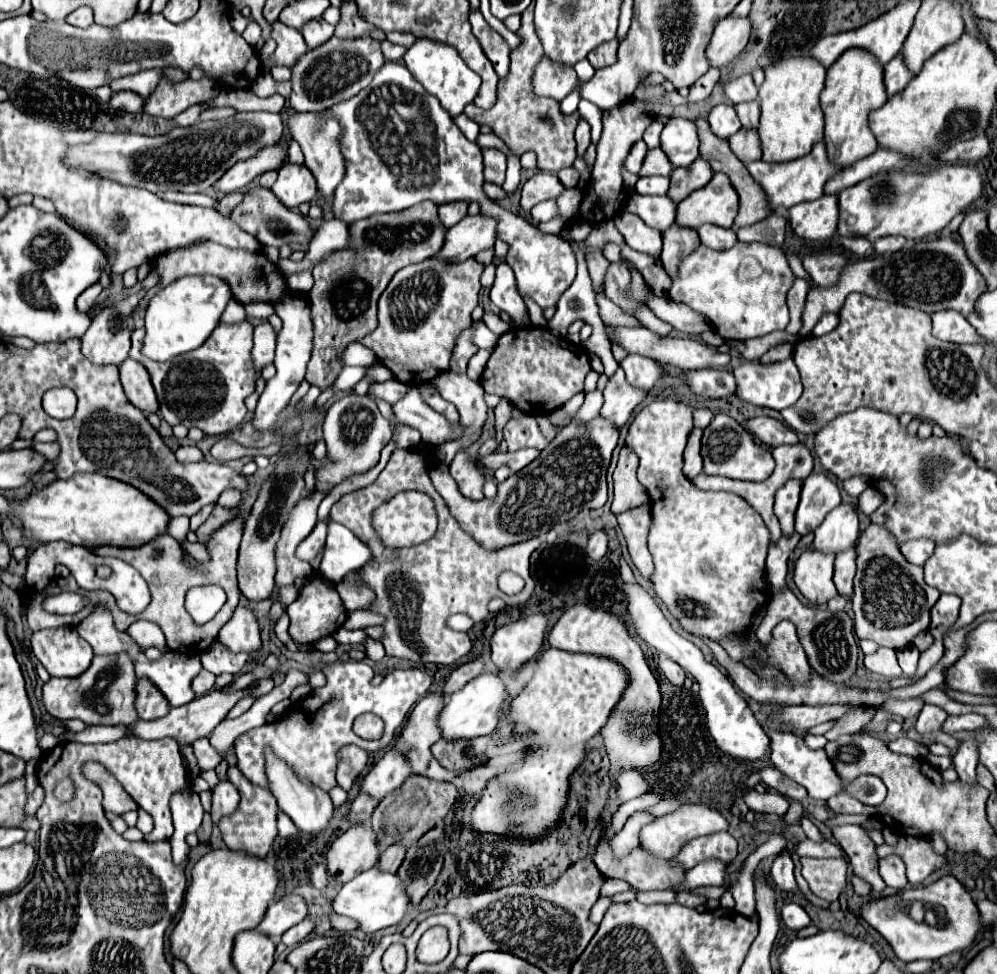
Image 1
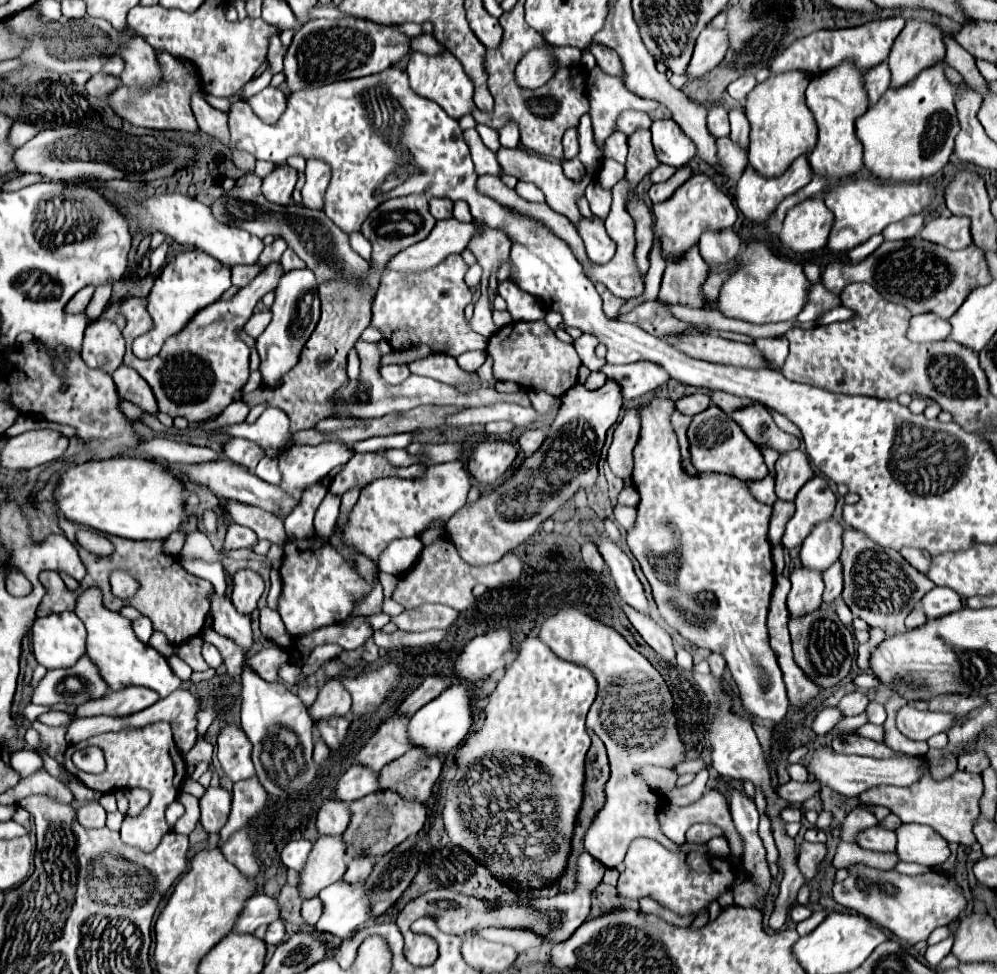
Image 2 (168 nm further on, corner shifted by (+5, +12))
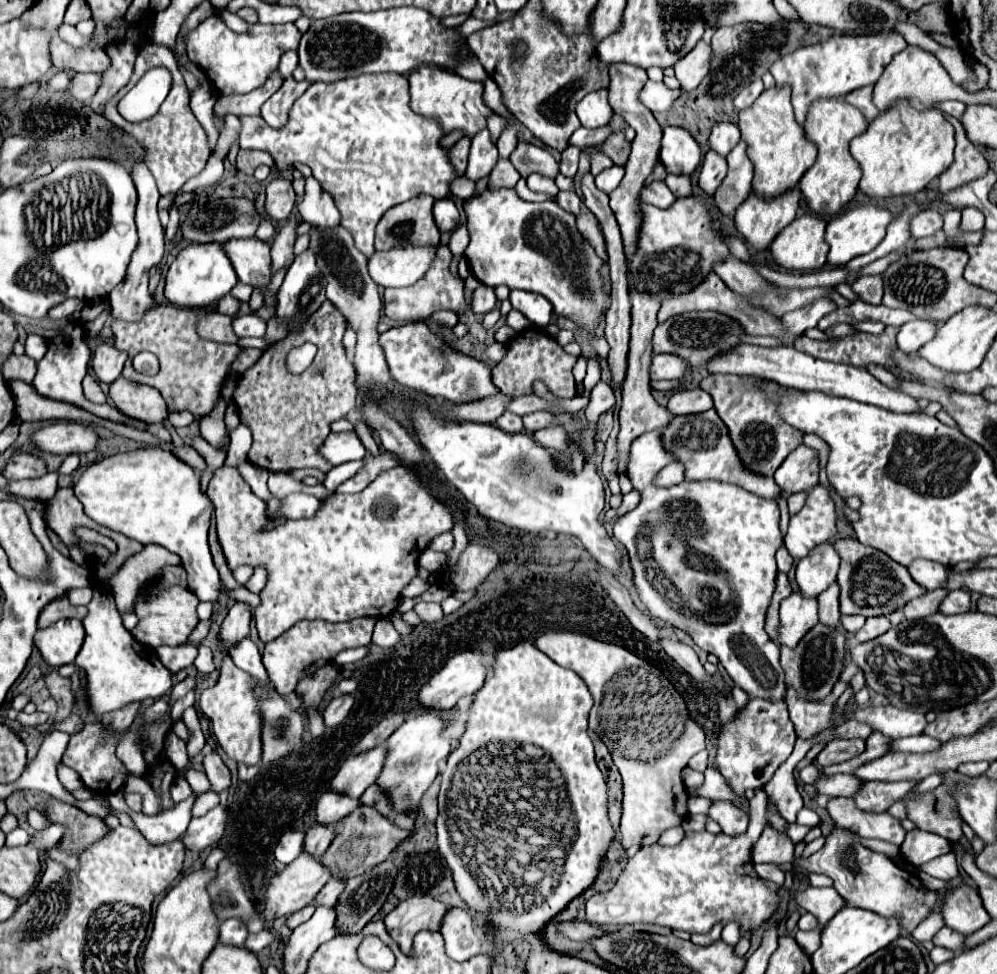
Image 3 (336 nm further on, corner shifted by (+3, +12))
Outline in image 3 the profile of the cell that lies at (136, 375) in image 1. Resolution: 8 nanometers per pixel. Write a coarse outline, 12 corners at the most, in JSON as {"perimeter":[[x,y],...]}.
{"perimeter":[[124,377],[110,399],[126,417],[162,423],[166,403],[154,387]]}

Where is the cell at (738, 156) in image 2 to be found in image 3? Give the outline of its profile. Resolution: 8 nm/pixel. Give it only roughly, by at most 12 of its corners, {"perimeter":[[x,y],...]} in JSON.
{"perimeter":[[714,151],[704,155],[700,189],[712,197],[728,171]]}

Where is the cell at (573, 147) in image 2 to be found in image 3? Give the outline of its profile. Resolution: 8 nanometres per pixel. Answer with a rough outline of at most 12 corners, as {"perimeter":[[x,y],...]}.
{"perimeter":[[566,147],[560,159],[560,173],[574,177],[578,171],[576,147]]}

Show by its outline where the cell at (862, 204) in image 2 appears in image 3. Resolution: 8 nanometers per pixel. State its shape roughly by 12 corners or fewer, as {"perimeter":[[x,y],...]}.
{"perimeter":[[872,205],[826,225],[828,265],[844,267],[884,239],[894,217]]}

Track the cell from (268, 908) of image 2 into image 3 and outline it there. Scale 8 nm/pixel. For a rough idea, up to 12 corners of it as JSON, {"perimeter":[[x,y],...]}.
{"perimeter":[[226,919],[218,927],[218,943],[242,947],[248,937],[240,919]]}

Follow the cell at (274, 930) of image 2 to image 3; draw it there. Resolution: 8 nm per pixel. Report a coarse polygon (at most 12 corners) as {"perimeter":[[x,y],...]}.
{"perimeter":[[268,931],[248,935],[244,949],[258,953],[276,937]]}

